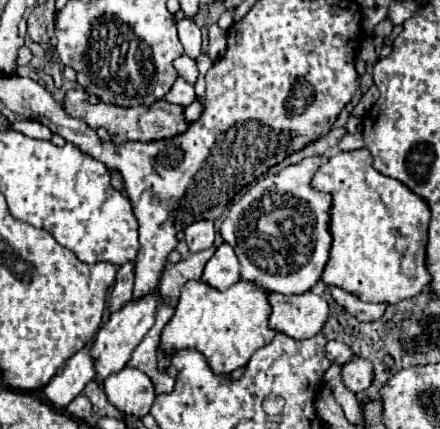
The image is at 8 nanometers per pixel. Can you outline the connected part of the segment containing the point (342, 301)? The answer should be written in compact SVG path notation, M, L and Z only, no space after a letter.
M332 287L330 291L332 291L334 301L338 305L342 305L358 321L376 321L376 319L380 319L384 315L384 309L386 309L384 303L366 303L366 301L360 301L358 297L346 293L340 287Z

